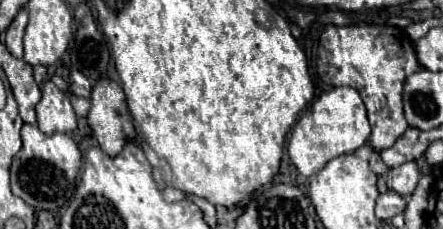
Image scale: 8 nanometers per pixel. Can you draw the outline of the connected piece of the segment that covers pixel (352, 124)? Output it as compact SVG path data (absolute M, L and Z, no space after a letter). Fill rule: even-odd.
M335 87L331 91L325 91L319 99L315 99L305 115L295 123L291 131L291 141L287 145L289 157L297 171L305 177L315 175L325 167L331 159L347 153L355 153L359 147L367 143L371 137L371 125L367 119L367 109L359 93L351 87Z

